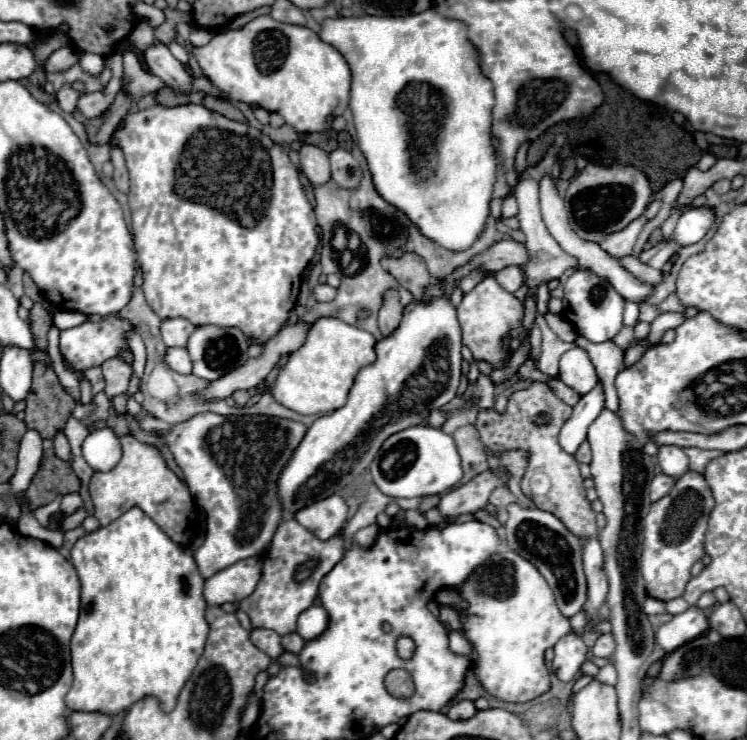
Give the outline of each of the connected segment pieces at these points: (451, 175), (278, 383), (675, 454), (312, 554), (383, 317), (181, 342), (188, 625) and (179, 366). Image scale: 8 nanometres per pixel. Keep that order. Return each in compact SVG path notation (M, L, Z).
M433 8L417 16L359 16L325 20L319 38L331 44L351 68L353 124L377 194L405 212L417 230L449 252L463 252L483 232L497 176L491 142L493 84L481 72L481 58L461 20L449 20Z
M321 316L309 326L305 344L289 354L269 392L275 402L299 414L333 412L345 404L357 370L375 362L375 342L377 340L369 332L357 326L345 324L339 318Z
M661 446L657 458L659 458L661 470L667 476L679 478L679 476L683 476L689 470L689 458L687 458L687 454L681 448L677 448L677 446Z
M295 518L281 522L265 552L261 580L253 594L239 602L239 608L249 614L255 628L269 628L281 636L295 632L297 616L315 602L321 578L343 558L343 552L345 540L341 534L329 540L317 540L307 528L297 524Z
M389 288L389 292L383 294L383 304L379 310L379 328L383 336L391 334L397 328L401 320L401 312L403 312L403 306L399 302L399 290Z
M165 318L161 320L161 336L165 346L187 346L189 334L195 326L185 318Z
M131 508L127 510L123 516L119 516L115 522L97 528L91 534L85 534L83 538L79 538L71 550L71 562L77 568L79 580L81 580L81 612L79 612L79 622L77 628L73 632L73 638L70 642L71 662L73 662L73 686L67 694L67 706L69 710L81 710L81 712L105 712L105 714L117 714L125 708L129 708L131 704L135 704L137 700L145 698L145 696L157 696L161 702L163 710L173 710L177 696L181 692L181 688L185 686L187 678L191 676L199 656L203 654L205 648L205 640L207 640L207 632L209 632L209 624L205 622L205 598L203 598L203 576L199 574L199 568L193 560L193 552L187 548L177 546L141 508Z
M167 348L165 362L169 364L171 370L179 374L191 374L191 360L185 348Z

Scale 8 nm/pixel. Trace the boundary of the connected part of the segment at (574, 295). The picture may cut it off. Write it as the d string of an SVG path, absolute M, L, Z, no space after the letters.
M575 270L563 290L563 318L575 326L577 334L591 342L607 342L623 328L625 300L605 278L599 278L589 270Z

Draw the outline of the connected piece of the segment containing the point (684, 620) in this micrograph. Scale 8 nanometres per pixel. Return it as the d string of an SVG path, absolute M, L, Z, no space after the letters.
M691 606L687 612L673 616L667 624L663 624L655 632L655 642L665 652L677 650L681 644L687 644L689 640L695 640L709 628L707 616L699 606Z

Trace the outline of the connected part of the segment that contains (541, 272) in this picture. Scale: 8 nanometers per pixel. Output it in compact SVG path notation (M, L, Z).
M523 174L517 176L517 184L515 184L515 190L513 190L513 196L517 198L517 206L519 206L519 212L517 212L517 218L519 218L519 224L521 224L521 230L525 232L527 236L527 250L529 250L529 262L523 266L525 270L525 276L527 276L527 286L529 288L537 288L541 286L543 282L549 282L553 278L559 278L567 268L579 268L577 264L577 258L575 256L569 256L555 240L553 236L549 234L549 230L545 228L543 220L541 220L541 210L539 210L539 186L533 178L525 178Z

